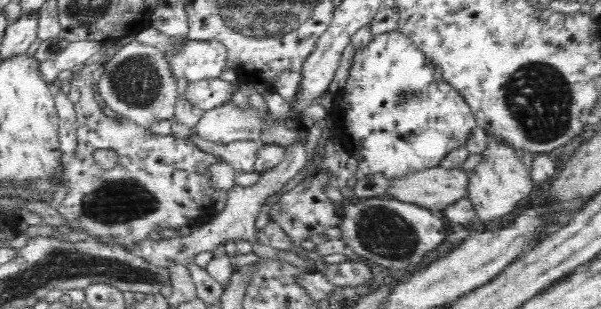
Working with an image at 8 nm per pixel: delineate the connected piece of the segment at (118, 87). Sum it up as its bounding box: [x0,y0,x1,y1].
[96,40,178,128]

